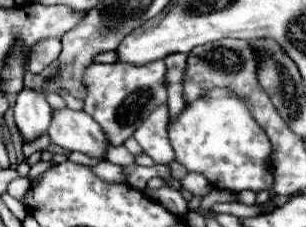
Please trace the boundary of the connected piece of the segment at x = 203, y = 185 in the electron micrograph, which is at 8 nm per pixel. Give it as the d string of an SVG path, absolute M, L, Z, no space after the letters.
M189 173L183 179L183 189L187 189L195 197L203 197L203 195L207 195L211 191L211 183L199 173Z

